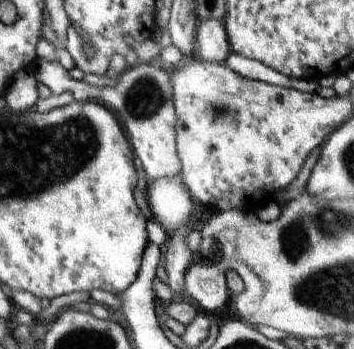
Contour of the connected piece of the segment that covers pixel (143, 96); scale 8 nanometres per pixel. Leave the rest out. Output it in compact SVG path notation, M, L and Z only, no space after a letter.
M45 58L35 61L34 76L49 87L53 95L61 95L70 91L75 100L85 102L87 99L101 101L111 110L124 129L124 134L130 141L134 155L143 163L149 182L159 178L180 176L182 167L176 142L177 116L174 108L172 85L168 70L164 67L155 68L150 64L137 64L134 68L126 69L121 74L121 81L115 87L97 87L83 81L71 78L69 71L59 62Z

